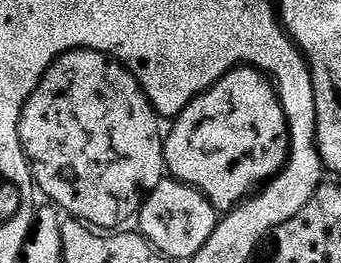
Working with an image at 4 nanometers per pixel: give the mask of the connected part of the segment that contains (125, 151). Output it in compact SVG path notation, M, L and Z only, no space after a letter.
M91 49L62 54L42 76L18 124L22 150L31 162L41 196L43 193L63 214L71 213L75 222L82 217L98 224L125 221L129 209L138 204L139 194L154 185L166 167L164 129L158 126L157 116L138 80L113 57Z

